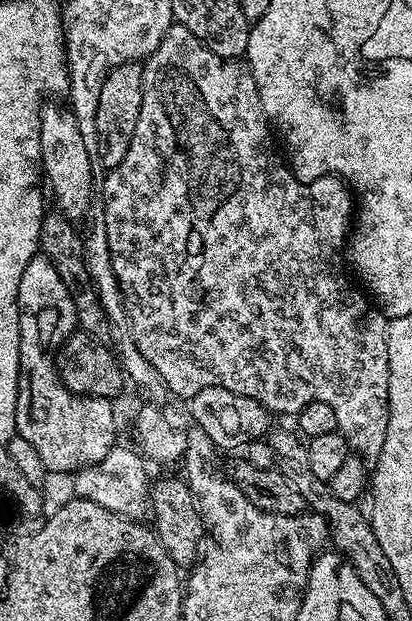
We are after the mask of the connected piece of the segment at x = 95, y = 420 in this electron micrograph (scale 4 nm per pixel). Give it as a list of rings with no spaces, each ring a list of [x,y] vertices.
[[[39,252],[24,268],[24,276],[20,276],[18,289],[18,323],[20,324],[20,364],[18,365],[18,395],[16,396],[17,437],[28,440],[32,448],[44,460],[47,471],[51,475],[73,475],[85,466],[96,464],[108,456],[108,452],[116,445],[114,438],[114,405],[108,398],[84,398],[81,394],[73,394],[60,380],[56,365],[56,355],[65,344],[67,338],[75,333],[78,317],[72,296],[68,288],[60,280],[60,272],[52,264],[52,260]]]

